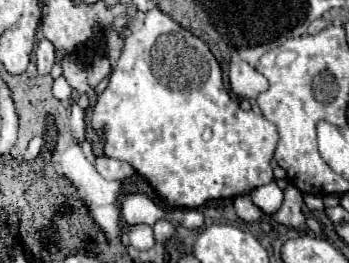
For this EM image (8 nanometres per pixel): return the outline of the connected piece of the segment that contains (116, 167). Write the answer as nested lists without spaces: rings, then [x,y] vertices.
[[[104,155],[96,157],[94,161],[94,167],[100,175],[104,175],[106,179],[124,179],[128,175],[134,175],[134,167],[124,163],[124,161],[118,161],[118,159],[108,159]]]

